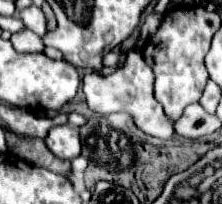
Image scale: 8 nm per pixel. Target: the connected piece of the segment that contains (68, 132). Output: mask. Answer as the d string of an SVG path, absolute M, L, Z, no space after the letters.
M59 125L49 131L45 137L45 145L51 149L51 153L59 159L75 159L81 153L81 141L79 141L79 131L69 125Z

